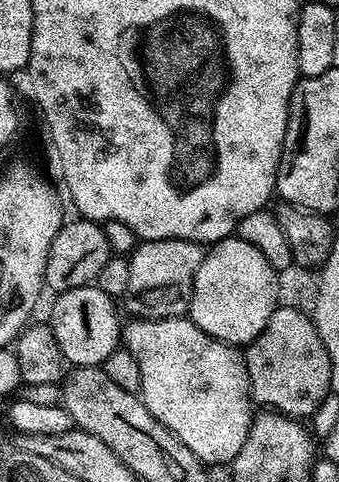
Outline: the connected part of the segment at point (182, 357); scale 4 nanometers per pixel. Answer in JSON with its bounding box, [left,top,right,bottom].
[122,316,254,465]

